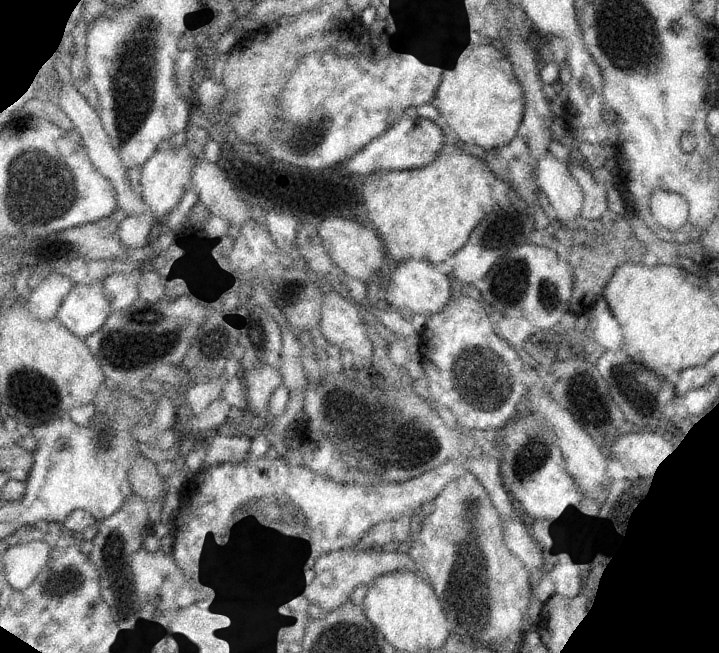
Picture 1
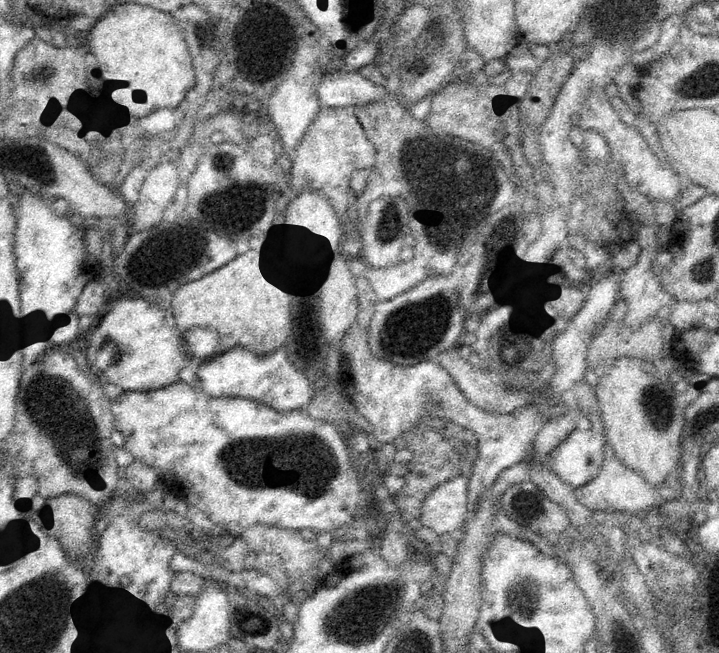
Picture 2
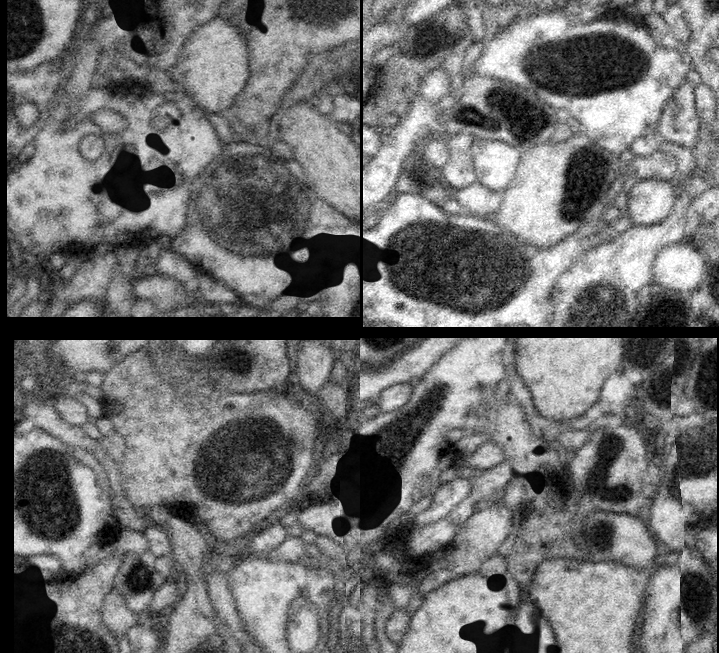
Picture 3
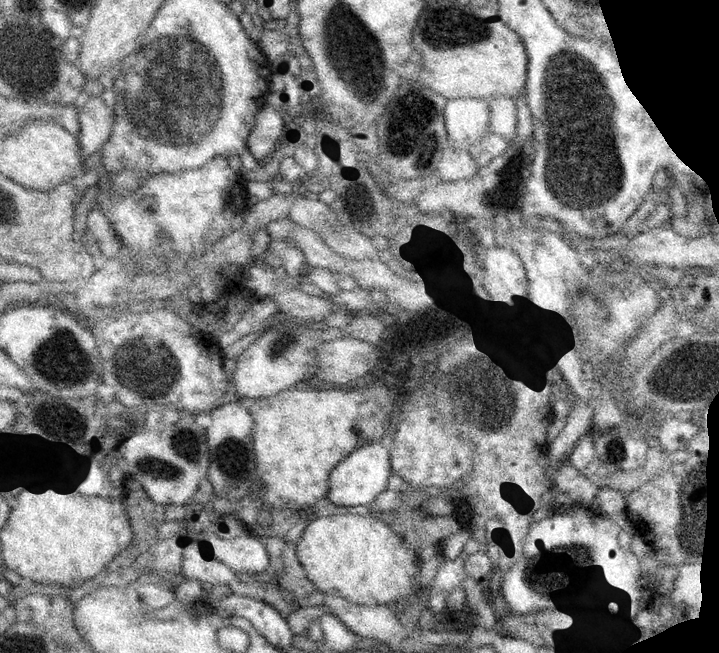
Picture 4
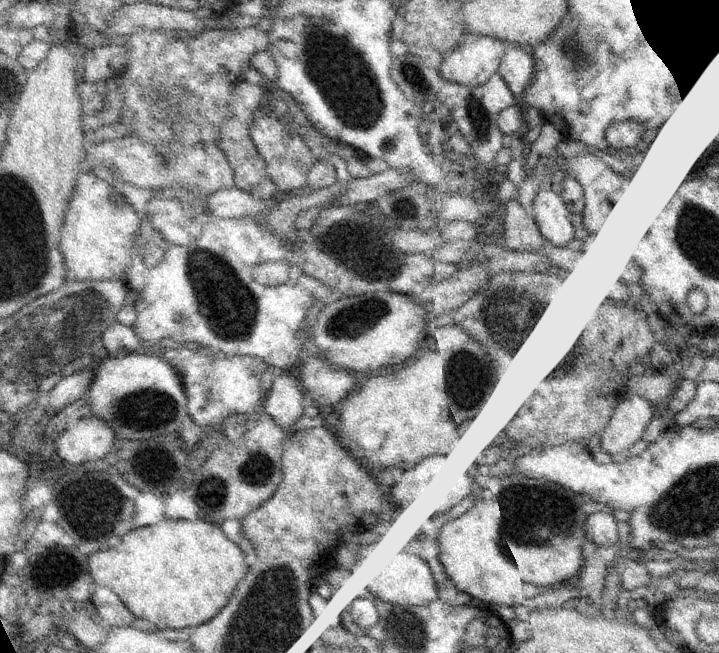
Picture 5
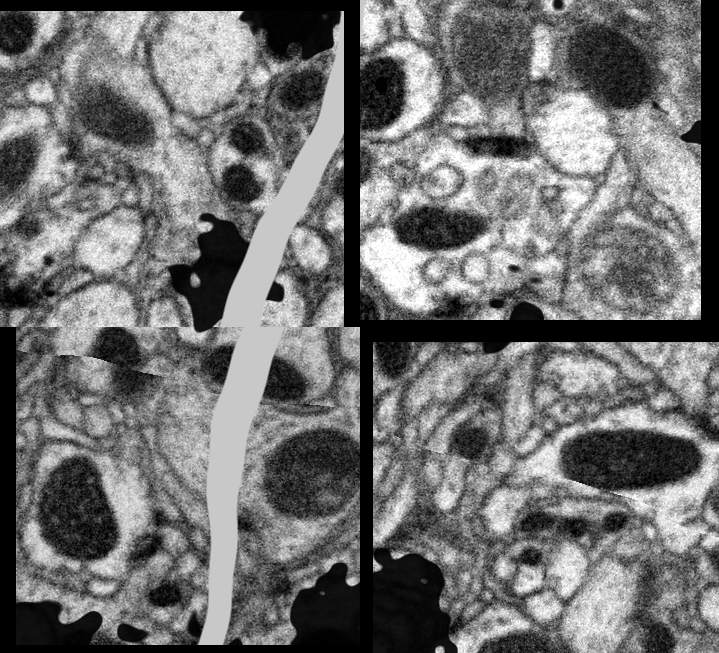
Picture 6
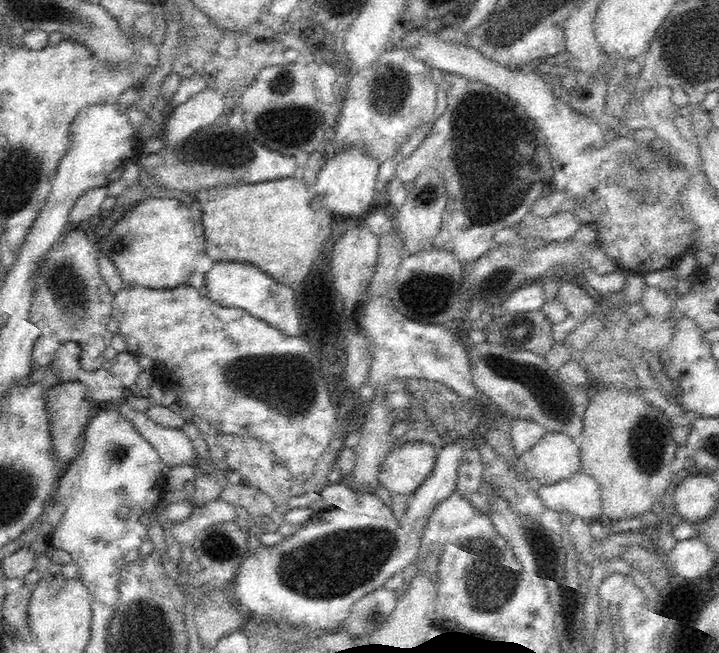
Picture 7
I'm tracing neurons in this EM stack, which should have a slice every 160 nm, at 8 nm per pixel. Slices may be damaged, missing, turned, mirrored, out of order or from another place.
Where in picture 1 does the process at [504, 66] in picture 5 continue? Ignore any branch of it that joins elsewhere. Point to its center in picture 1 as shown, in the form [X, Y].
[43, 303]

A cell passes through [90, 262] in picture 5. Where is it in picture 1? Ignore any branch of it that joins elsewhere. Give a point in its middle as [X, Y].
[402, 607]

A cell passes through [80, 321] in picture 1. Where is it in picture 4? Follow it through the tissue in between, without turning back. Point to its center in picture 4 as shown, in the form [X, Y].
[466, 119]

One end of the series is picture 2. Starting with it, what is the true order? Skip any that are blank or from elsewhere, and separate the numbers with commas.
2, 7, 1, 4, 3, 6, 5

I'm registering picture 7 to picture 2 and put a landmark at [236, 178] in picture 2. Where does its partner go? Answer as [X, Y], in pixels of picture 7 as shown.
[293, 99]

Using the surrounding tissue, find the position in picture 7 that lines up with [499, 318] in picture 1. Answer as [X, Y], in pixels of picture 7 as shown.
[327, 112]

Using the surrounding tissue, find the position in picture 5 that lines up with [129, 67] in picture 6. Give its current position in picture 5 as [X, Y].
[219, 631]

